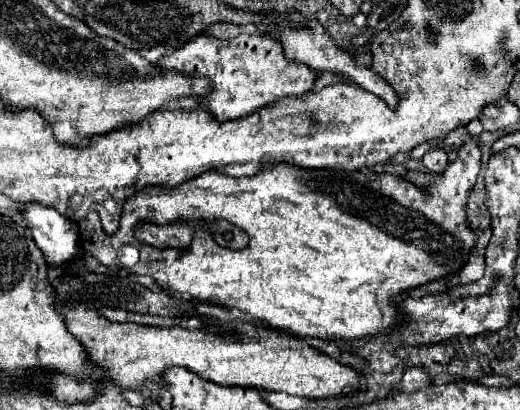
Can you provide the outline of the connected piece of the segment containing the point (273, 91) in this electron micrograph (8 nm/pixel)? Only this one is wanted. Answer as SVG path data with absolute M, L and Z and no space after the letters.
M201 34L201 36L195 36L193 40L189 40L183 48L175 50L173 54L161 58L159 66L167 68L167 70L175 68L175 70L187 72L187 74L209 76L211 82L213 82L213 92L203 98L203 108L213 112L213 116L219 122L243 118L247 114L255 114L255 110L261 110L263 106L271 106L271 104L279 102L281 98L287 98L287 96L307 94L307 92L313 90L313 84L315 84L315 78L317 78L317 74L313 70L309 70L309 66L289 62L283 56L283 46L281 46L279 40L275 40L271 36L261 36L261 34L239 34L233 40L219 40L215 36Z

